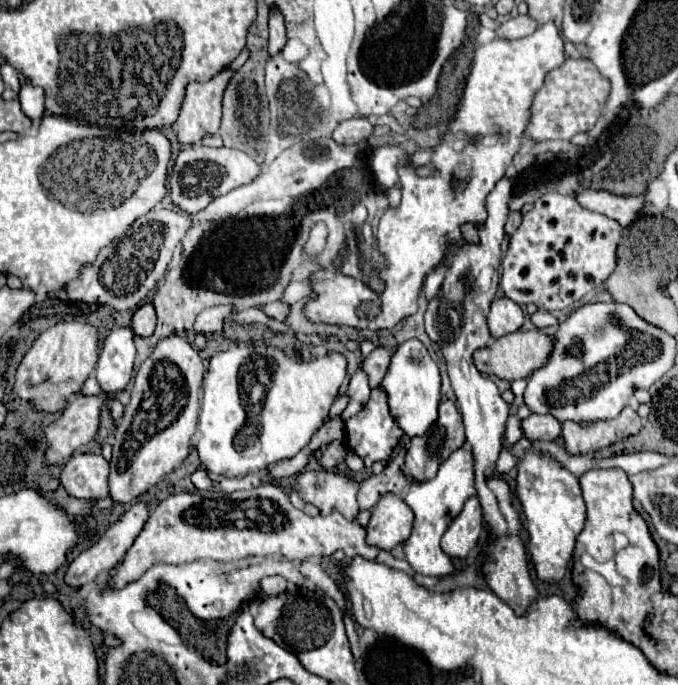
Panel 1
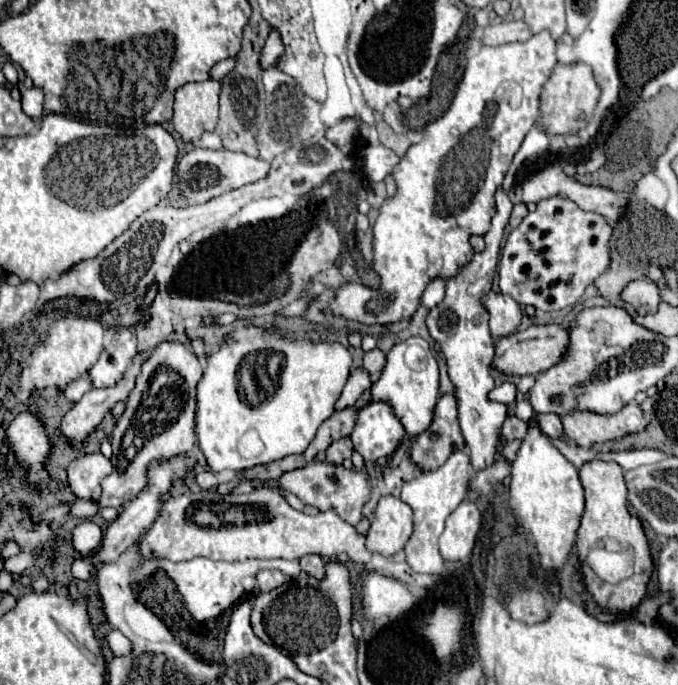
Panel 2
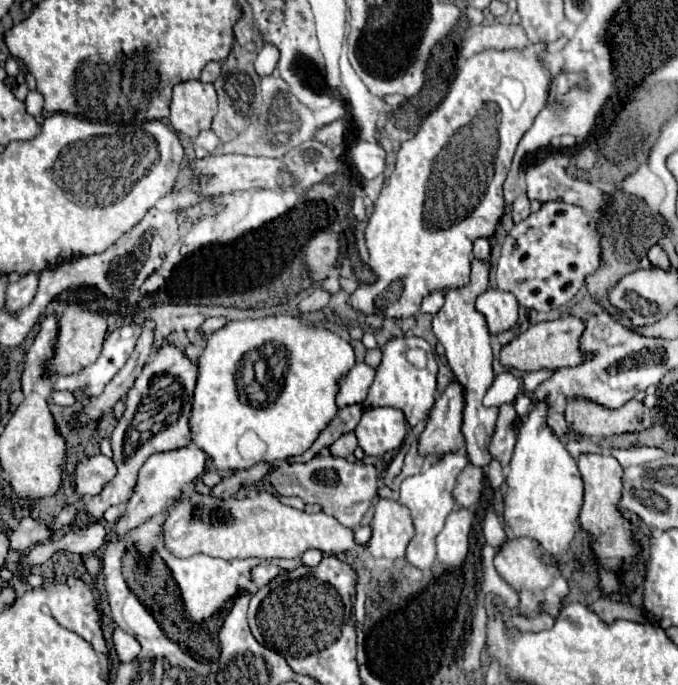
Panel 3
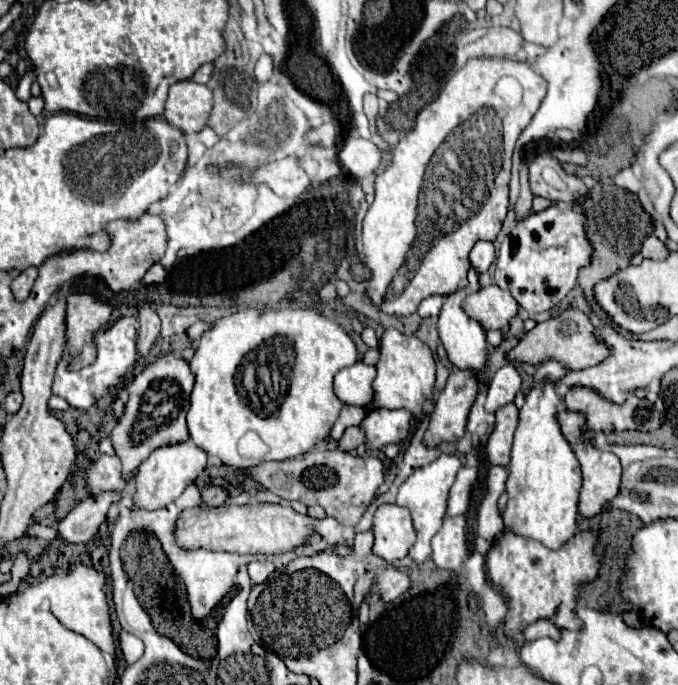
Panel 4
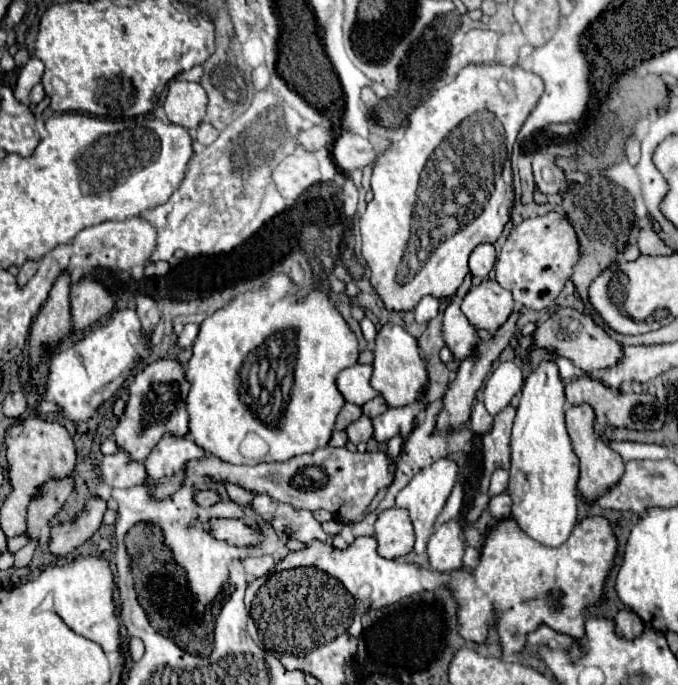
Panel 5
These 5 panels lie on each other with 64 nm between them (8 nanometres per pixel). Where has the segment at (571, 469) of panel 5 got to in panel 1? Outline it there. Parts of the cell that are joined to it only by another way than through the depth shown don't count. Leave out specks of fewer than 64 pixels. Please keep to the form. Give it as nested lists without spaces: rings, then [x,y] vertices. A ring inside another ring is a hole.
[[[528,450],[526,456],[518,462],[516,492],[520,494],[522,510],[526,516],[524,526],[530,536],[528,550],[536,574],[544,582],[558,582],[568,570],[576,538],[582,532],[586,520],[586,506],[582,500],[580,484],[550,456],[540,454],[538,450]]]

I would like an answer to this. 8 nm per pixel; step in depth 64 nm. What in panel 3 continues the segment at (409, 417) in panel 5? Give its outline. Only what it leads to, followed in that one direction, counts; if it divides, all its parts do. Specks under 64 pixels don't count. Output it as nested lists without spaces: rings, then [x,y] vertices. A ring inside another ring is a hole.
[[[366,408],[354,434],[366,456],[396,452],[406,436],[404,414],[396,408]]]

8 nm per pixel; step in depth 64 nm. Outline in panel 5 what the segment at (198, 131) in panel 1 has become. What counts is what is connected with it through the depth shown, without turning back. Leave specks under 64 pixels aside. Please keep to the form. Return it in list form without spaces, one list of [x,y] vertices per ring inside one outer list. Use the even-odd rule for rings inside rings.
[[[186,80],[170,82],[164,112],[172,124],[196,130],[206,116],[206,106],[208,106],[208,94],[200,84]]]

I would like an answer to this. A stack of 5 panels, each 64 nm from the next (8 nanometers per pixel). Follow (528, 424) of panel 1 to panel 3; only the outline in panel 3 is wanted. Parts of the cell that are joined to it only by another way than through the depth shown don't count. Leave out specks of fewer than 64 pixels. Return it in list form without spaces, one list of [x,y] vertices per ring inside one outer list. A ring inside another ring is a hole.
[[[550,410],[546,422],[548,422],[548,426],[552,428],[552,432],[554,432],[558,438],[562,438],[562,434],[568,432],[568,426],[566,426],[566,420],[564,420],[564,414],[560,414],[560,412]]]

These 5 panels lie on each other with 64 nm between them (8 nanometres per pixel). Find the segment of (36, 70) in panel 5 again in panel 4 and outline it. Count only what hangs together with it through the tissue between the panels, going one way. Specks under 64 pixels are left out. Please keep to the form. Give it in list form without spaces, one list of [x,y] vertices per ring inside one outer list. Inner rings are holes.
[[[28,72],[28,74],[19,81],[15,90],[16,96],[18,96],[20,100],[24,100],[24,102],[28,102],[28,98],[30,98],[30,84],[32,84],[32,76],[30,76],[30,72]]]

